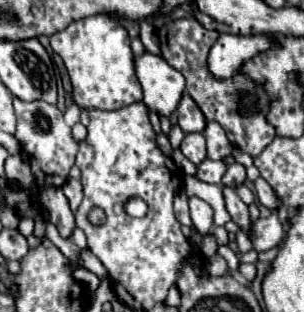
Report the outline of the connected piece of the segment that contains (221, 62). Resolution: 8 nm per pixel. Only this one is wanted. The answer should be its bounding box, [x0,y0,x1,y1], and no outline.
[207,34,273,80]

